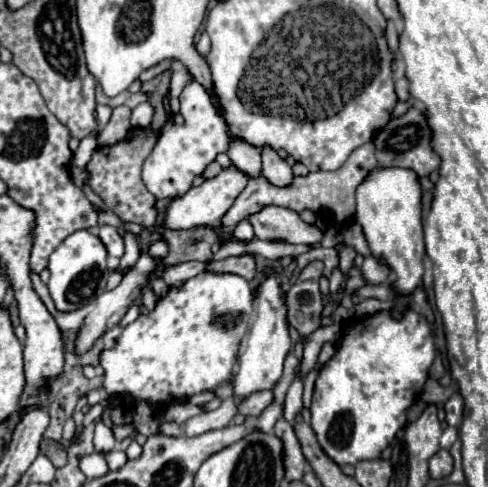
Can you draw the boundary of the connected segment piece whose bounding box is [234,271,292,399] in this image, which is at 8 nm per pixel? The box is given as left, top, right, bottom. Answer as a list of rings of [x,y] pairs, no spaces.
[[[272,271],[272,275],[264,281],[258,293],[256,303],[256,319],[252,323],[246,351],[240,357],[240,369],[234,377],[234,395],[238,399],[244,399],[246,395],[262,389],[272,389],[276,381],[282,377],[282,363],[292,349],[290,335],[288,335],[288,319],[286,319],[286,289],[280,287],[282,279],[278,271]]]

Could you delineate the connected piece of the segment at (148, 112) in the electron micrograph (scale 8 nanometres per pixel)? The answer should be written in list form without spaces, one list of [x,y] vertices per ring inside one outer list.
[[[140,103],[132,109],[132,127],[148,127],[152,123],[154,109],[150,103]]]

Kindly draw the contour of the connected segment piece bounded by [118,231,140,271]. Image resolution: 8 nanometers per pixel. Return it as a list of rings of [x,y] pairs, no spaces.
[[[128,231],[126,233],[126,237],[124,237],[124,243],[126,243],[126,253],[124,253],[124,257],[120,259],[120,271],[124,271],[126,267],[132,267],[136,261],[138,261],[138,257],[140,257],[140,249],[138,249],[138,241],[136,241],[136,237]]]

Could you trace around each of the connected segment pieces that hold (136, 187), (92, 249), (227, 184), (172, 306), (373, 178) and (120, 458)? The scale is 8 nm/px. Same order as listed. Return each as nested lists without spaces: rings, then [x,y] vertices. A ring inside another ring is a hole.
[[[132,129],[118,143],[98,147],[86,165],[88,185],[104,201],[104,205],[108,209],[112,209],[124,223],[130,221],[130,223],[138,223],[142,227],[156,225],[156,217],[158,217],[156,197],[152,197],[152,193],[148,193],[146,185],[142,183],[140,169],[142,169],[144,159],[148,157],[152,147],[156,145],[158,135],[160,133],[154,129]]]
[[[86,229],[72,233],[60,243],[60,247],[50,255],[48,261],[48,269],[50,269],[48,289],[58,311],[82,309],[88,303],[92,303],[100,293],[106,291],[106,281],[110,277],[106,259],[108,253],[104,249],[104,243]]]
[[[236,165],[224,167],[216,177],[206,179],[202,185],[192,187],[188,193],[174,199],[172,205],[166,211],[164,225],[168,229],[190,229],[190,227],[196,227],[196,225],[214,225],[214,223],[218,223],[222,219],[222,215],[232,207],[234,199],[240,195],[240,191],[248,183],[248,179],[250,177],[244,177],[244,173],[240,173],[240,169],[236,169]]]
[[[202,273],[188,279],[180,289],[170,289],[170,293],[158,301],[154,311],[140,315],[134,323],[124,327],[114,347],[102,351],[100,365],[104,369],[106,393],[118,395],[126,407],[132,407],[132,403],[138,399],[146,399],[154,405],[166,405],[184,403],[188,395],[212,391],[218,385],[226,383],[232,377],[232,367],[236,363],[240,341],[248,329],[254,301],[256,297],[248,281],[240,275],[230,273]]]
[[[380,167],[372,169],[372,173],[368,173],[368,177],[364,177],[364,181],[356,189],[356,215],[354,217],[362,225],[374,257],[382,259],[394,271],[396,275],[392,283],[394,289],[402,295],[412,293],[422,283],[422,275],[424,275],[424,267],[422,267],[422,259],[424,259],[422,187],[420,187],[416,173],[412,173],[412,169],[380,169]]]
[[[116,449],[116,451],[110,451],[110,453],[106,455],[106,461],[108,461],[108,465],[110,465],[110,471],[116,471],[116,469],[122,469],[122,467],[126,465],[128,457],[126,457],[124,451]]]

